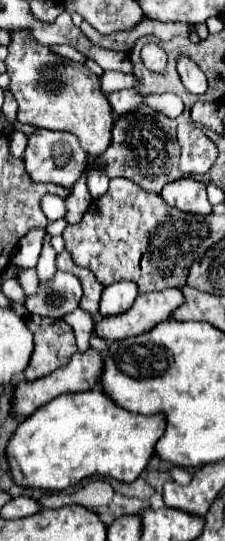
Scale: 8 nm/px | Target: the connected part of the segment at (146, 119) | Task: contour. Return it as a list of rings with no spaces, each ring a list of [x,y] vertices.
[[[140,106],[136,112],[128,112],[122,118],[116,118],[112,128],[112,142],[104,154],[94,158],[94,164],[98,164],[98,168],[104,168],[108,178],[128,178],[144,190],[160,194],[160,190],[170,182],[170,178],[162,178],[162,172],[172,172],[170,138],[176,136],[178,122],[178,118],[170,120],[164,114],[160,116],[158,112],[150,110],[148,106]]]

